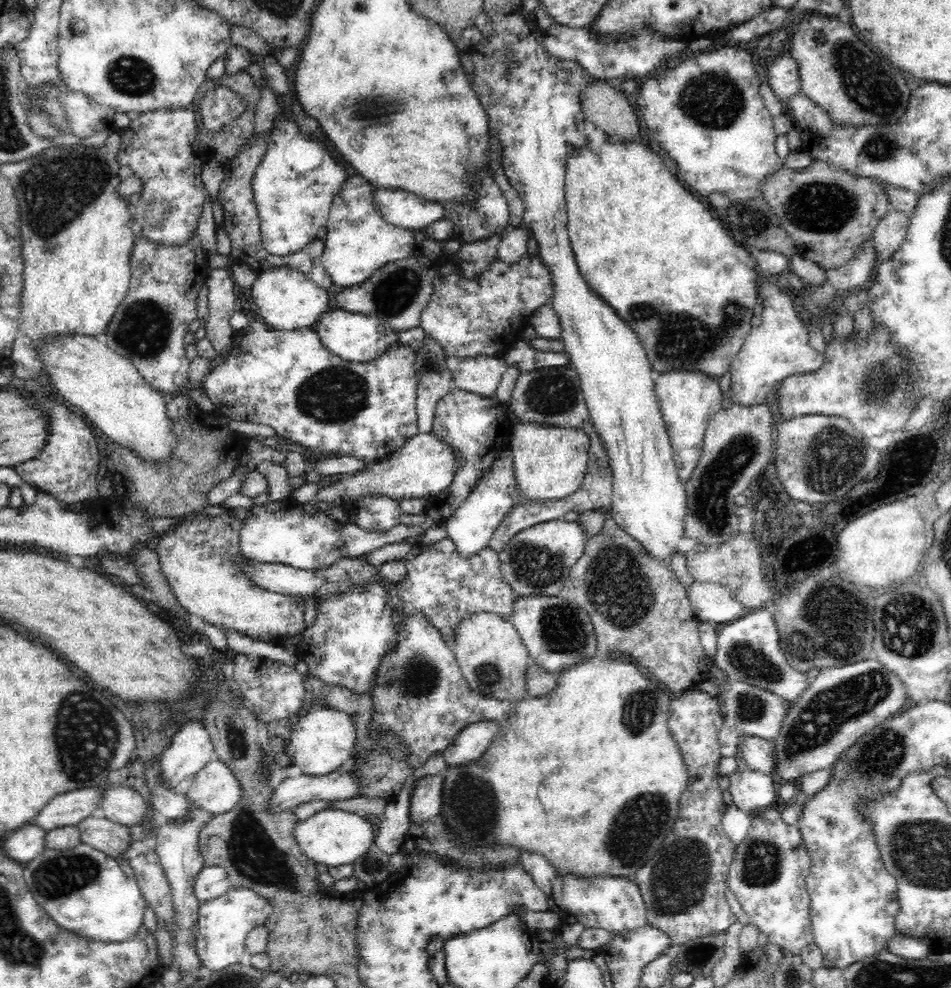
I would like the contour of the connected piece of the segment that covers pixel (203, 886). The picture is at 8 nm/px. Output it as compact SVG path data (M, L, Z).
M206 866L196 876L195 896L200 904L223 896L228 890L233 889L226 869L221 866Z

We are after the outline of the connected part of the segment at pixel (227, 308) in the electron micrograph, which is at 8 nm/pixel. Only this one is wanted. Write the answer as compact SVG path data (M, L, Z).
M218 268L210 270L206 286L208 287L208 308L205 314L206 337L214 346L218 355L230 352L232 336L235 331L229 320L235 312L235 281L230 270Z

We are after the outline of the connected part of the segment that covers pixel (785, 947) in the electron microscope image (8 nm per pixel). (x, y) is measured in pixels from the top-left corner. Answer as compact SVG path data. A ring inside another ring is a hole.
M770 806L762 810L759 815L753 816L751 826L735 850L732 862L729 864L727 888L736 895L742 910L748 914L759 932L768 937L770 943L780 947L784 953L800 955L804 946L813 944L811 916L809 916L811 899L806 885L811 860L800 829L796 825L785 824L781 813Z

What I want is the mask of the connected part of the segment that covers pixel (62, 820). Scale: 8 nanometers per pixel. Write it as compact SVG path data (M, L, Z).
M80 788L52 797L37 814L34 824L46 833L66 826L77 826L98 813L98 788Z

